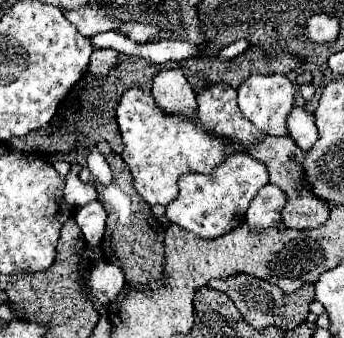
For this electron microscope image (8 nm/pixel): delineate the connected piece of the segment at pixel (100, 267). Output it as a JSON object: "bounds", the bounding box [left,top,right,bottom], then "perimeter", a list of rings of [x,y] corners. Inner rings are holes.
{"bounds":[87,261,125,315],"perimeter":[[[95,261],[91,269],[91,279],[87,281],[89,287],[89,297],[95,303],[95,309],[103,315],[105,307],[119,295],[119,291],[125,285],[125,275],[121,267],[115,267],[109,261]]]}

